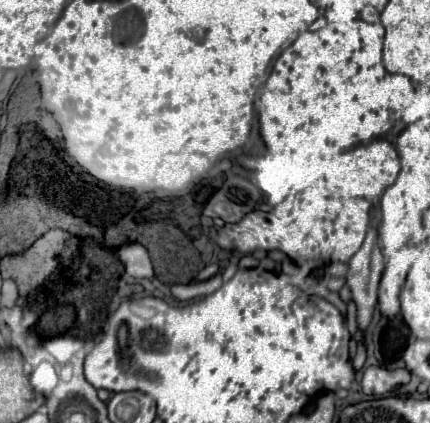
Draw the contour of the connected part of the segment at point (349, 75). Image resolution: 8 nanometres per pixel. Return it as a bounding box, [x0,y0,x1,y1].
[258,24,414,156]

